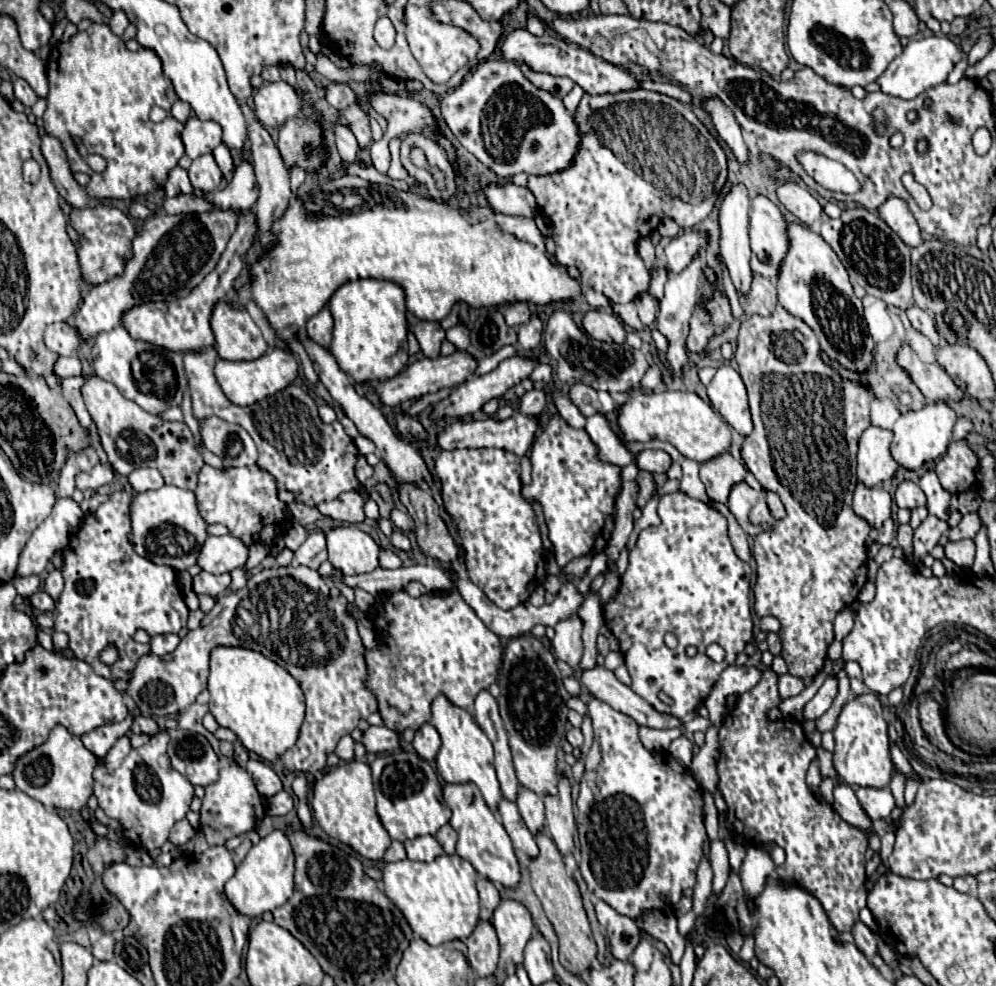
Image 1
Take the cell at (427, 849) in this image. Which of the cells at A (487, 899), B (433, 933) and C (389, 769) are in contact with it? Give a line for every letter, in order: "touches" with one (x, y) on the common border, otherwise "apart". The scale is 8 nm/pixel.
A: apart
B: touches (424, 861)
C: touches (418, 836)

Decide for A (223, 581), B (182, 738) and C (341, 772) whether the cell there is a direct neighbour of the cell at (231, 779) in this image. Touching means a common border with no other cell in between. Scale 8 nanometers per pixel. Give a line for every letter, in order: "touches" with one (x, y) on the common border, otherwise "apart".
A: apart
B: touches (216, 780)
C: apart

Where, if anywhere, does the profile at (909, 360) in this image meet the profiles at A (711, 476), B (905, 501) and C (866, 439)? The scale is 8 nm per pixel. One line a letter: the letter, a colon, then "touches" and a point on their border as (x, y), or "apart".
A: apart
B: apart
C: apart

